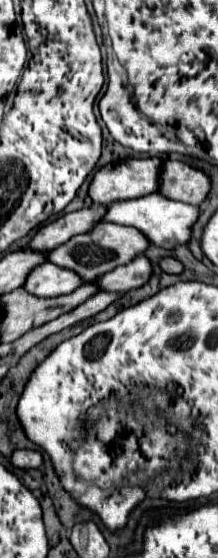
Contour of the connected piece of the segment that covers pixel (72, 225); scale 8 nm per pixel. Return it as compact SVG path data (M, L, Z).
M97 206L63 214L57 220L41 226L39 232L27 242L27 246L35 246L35 250L55 250L57 246L65 244L71 236L91 230L95 222L99 222L99 218L105 214L105 208L107 206Z

